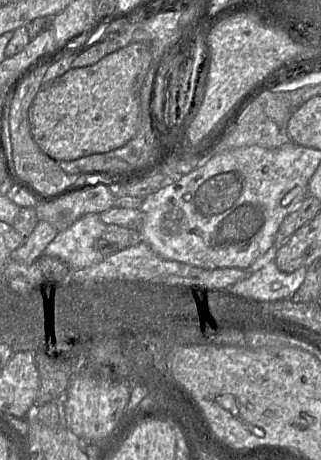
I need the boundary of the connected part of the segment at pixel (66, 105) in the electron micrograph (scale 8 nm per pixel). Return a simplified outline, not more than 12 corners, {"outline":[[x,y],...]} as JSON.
{"outline":[[149,44],[43,85],[30,130],[55,161],[123,147],[140,127]]}

